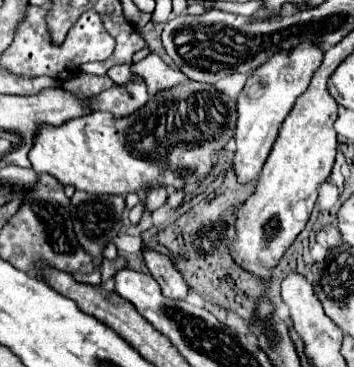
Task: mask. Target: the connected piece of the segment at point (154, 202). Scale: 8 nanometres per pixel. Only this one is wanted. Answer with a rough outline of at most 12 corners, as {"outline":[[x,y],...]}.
{"outline":[[157,186],[147,194],[145,208],[157,210],[167,202],[167,188]]}

